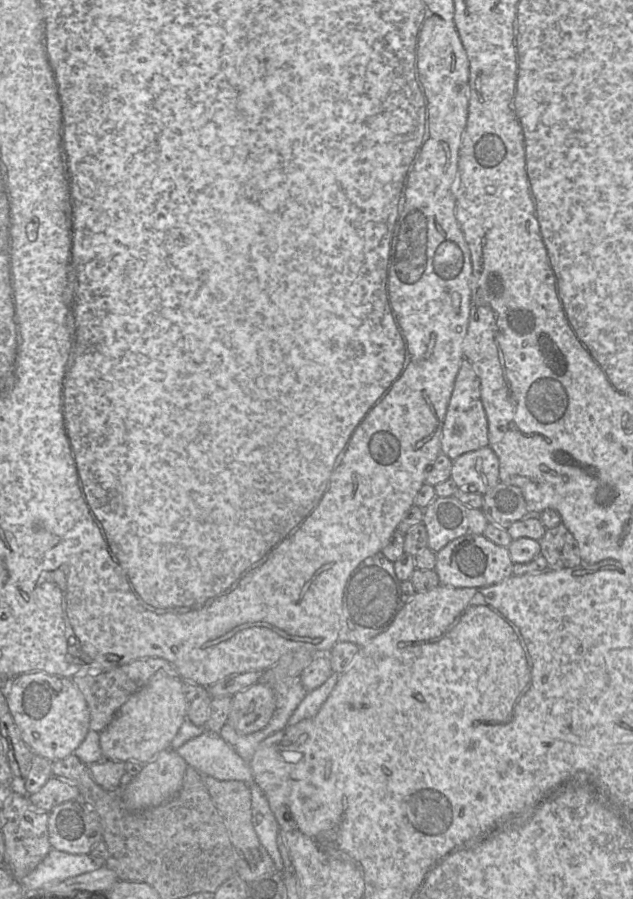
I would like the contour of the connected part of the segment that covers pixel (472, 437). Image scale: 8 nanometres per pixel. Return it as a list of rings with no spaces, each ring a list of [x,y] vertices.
[[[463,358],[447,407],[441,434],[441,453],[454,460],[458,456],[489,445],[487,416],[481,399],[480,380],[469,360]]]

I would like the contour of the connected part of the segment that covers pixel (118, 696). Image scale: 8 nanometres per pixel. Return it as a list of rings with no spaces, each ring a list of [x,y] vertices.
[[[147,658],[96,673],[78,674],[70,679],[83,694],[90,713],[89,728],[102,732],[128,698],[142,688],[156,673],[180,678],[177,670],[163,658]]]

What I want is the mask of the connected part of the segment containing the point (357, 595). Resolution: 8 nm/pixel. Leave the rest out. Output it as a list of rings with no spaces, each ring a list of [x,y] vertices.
[[[382,553],[363,560],[352,573],[344,592],[338,640],[362,647],[384,631],[404,603],[399,587],[394,563]]]

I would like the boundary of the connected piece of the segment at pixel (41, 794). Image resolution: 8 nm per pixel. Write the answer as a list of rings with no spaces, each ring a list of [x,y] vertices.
[[[51,777],[37,793],[28,795],[28,800],[36,808],[50,812],[56,806],[77,799],[79,789],[61,778]]]

